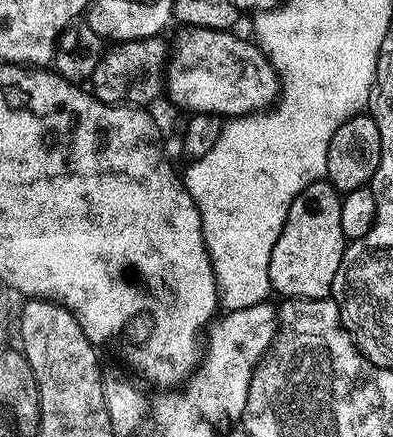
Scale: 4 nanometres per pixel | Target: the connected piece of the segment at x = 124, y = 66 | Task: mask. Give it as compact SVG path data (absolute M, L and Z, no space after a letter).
M154 35L148 39L116 43L100 54L97 69L89 80L90 90L103 103L116 105L151 105L165 91L165 68L169 58L169 43L166 38Z

